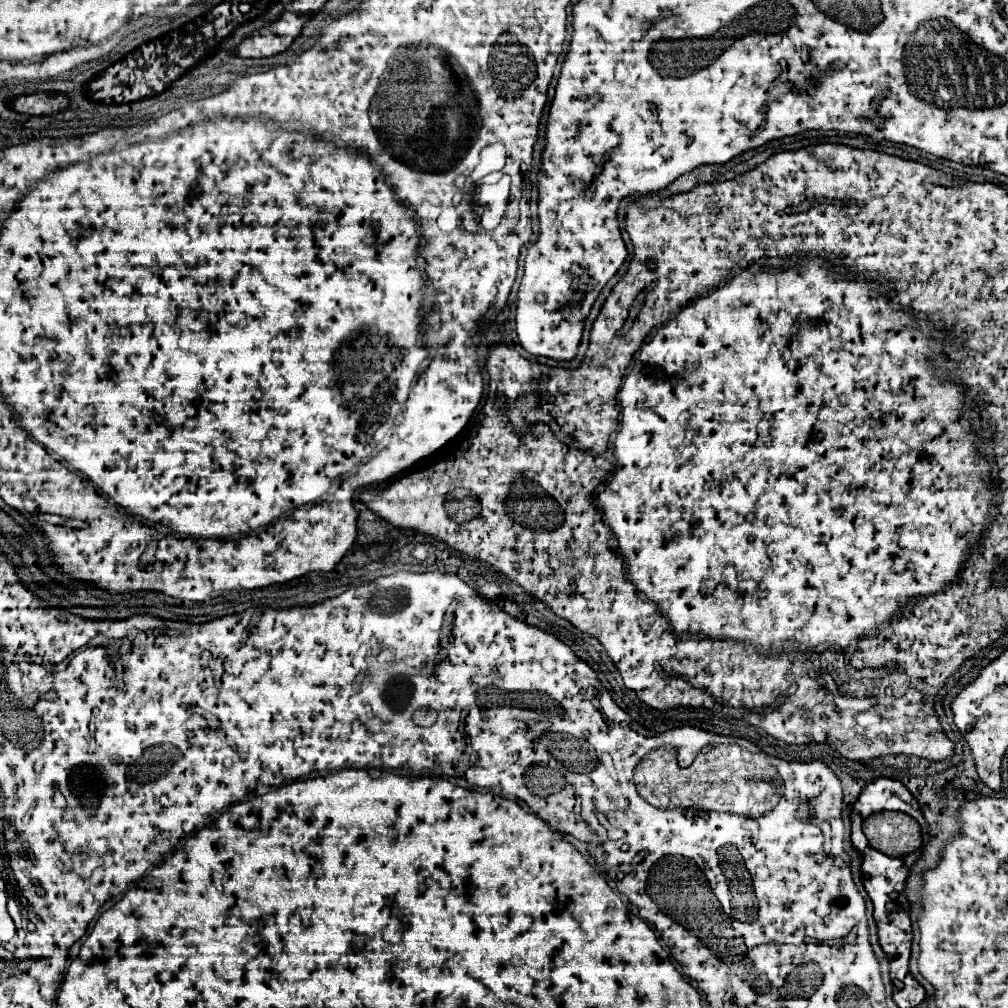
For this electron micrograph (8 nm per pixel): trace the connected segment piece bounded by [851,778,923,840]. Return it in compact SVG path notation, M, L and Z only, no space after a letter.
M877 778L875 782L867 784L865 792L853 806L855 820L851 828L851 840L867 840L861 832L861 820L865 820L869 812L889 812L889 808L893 808L893 812L905 812L909 816L923 816L919 802L903 782L893 778Z

